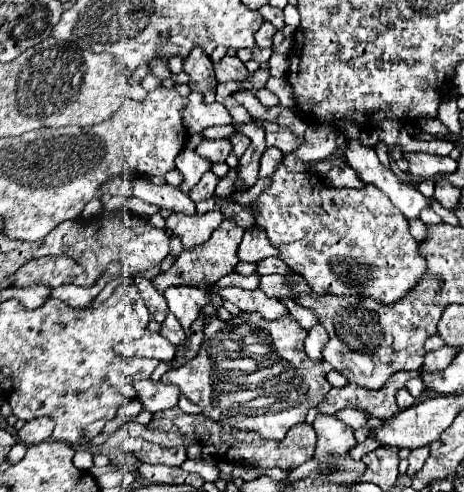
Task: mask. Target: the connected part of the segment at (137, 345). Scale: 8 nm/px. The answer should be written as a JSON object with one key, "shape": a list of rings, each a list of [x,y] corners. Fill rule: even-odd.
{"shape":[[[145,331],[141,339],[117,343],[115,351],[125,359],[151,357],[159,361],[171,361],[175,357],[175,347],[165,337],[161,337],[159,333],[151,333],[151,331]]]}

